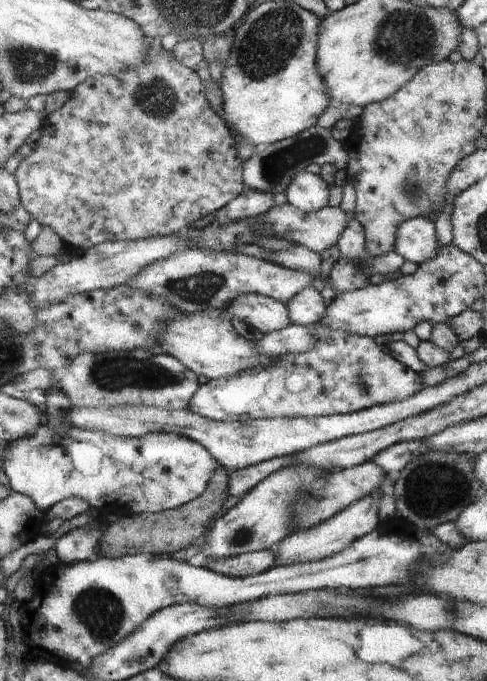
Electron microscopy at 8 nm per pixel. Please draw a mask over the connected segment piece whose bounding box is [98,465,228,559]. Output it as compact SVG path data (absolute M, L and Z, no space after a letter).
M219 465L205 493L195 500L190 500L190 503L158 513L141 513L135 510L134 513L117 518L115 522L102 529L104 539L101 541L99 557L116 559L125 555L156 556L156 554L172 554L180 548L186 548L194 538L202 536L208 530L214 516L222 510L222 502L226 498L228 498L228 474L224 472L224 466Z

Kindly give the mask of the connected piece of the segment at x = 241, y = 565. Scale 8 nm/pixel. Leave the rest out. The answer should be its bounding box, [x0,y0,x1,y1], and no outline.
[205,549,276,577]

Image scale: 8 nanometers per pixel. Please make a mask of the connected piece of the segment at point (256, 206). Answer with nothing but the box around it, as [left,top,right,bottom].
[214,188,274,224]

